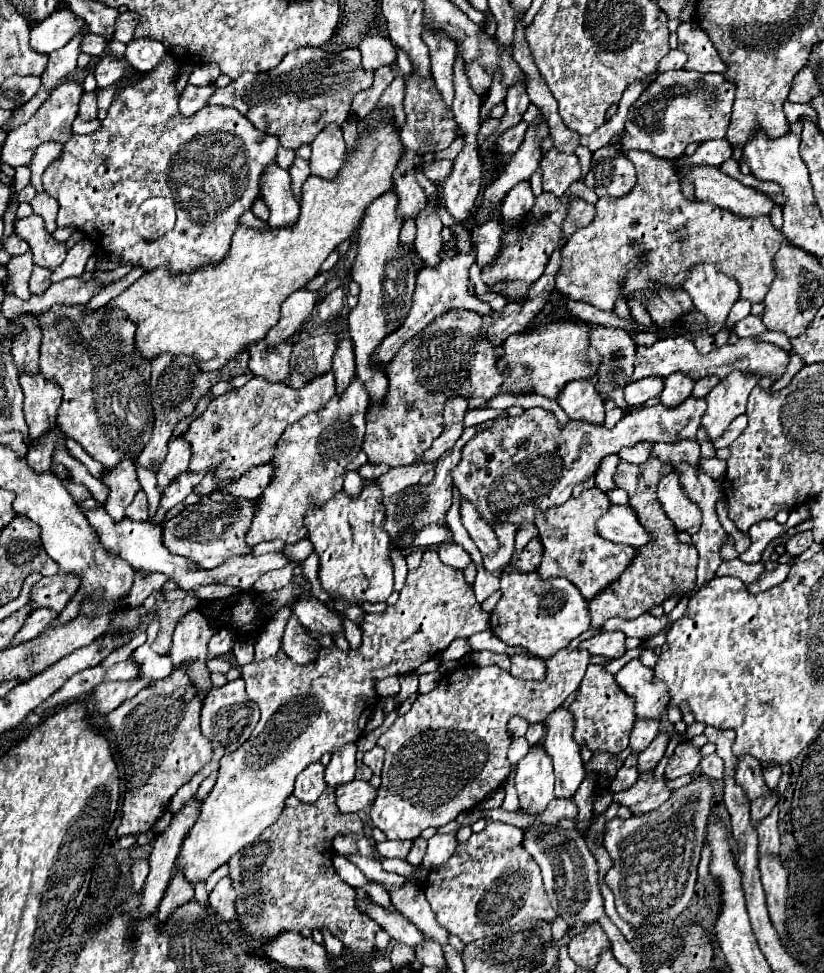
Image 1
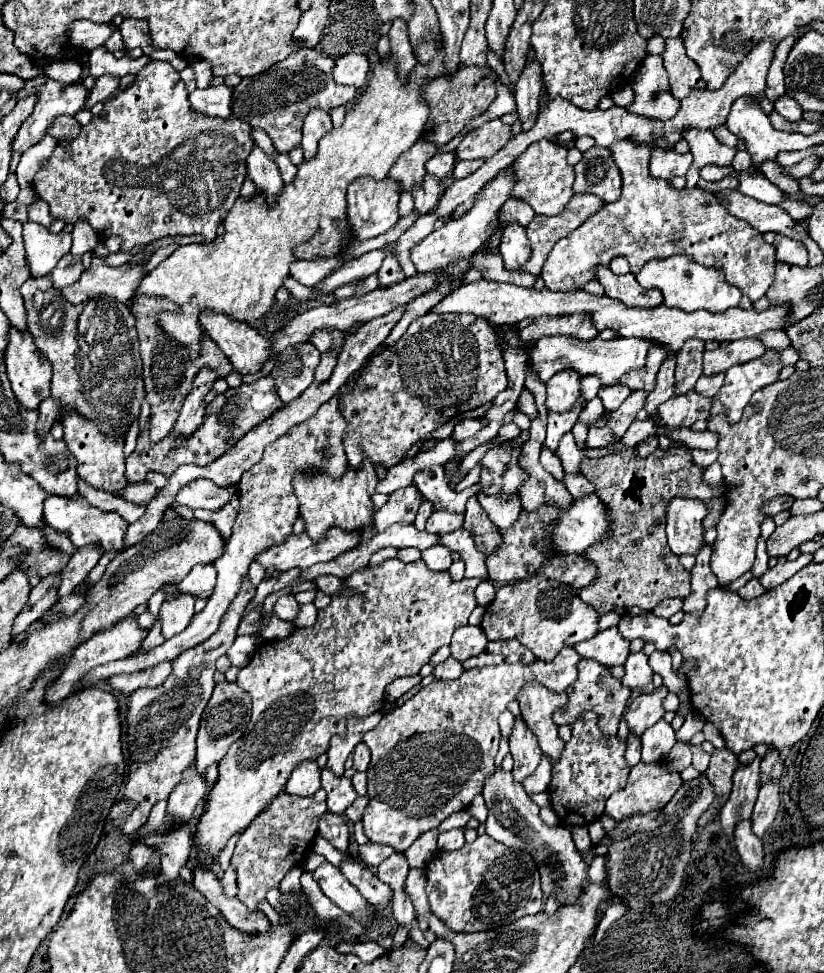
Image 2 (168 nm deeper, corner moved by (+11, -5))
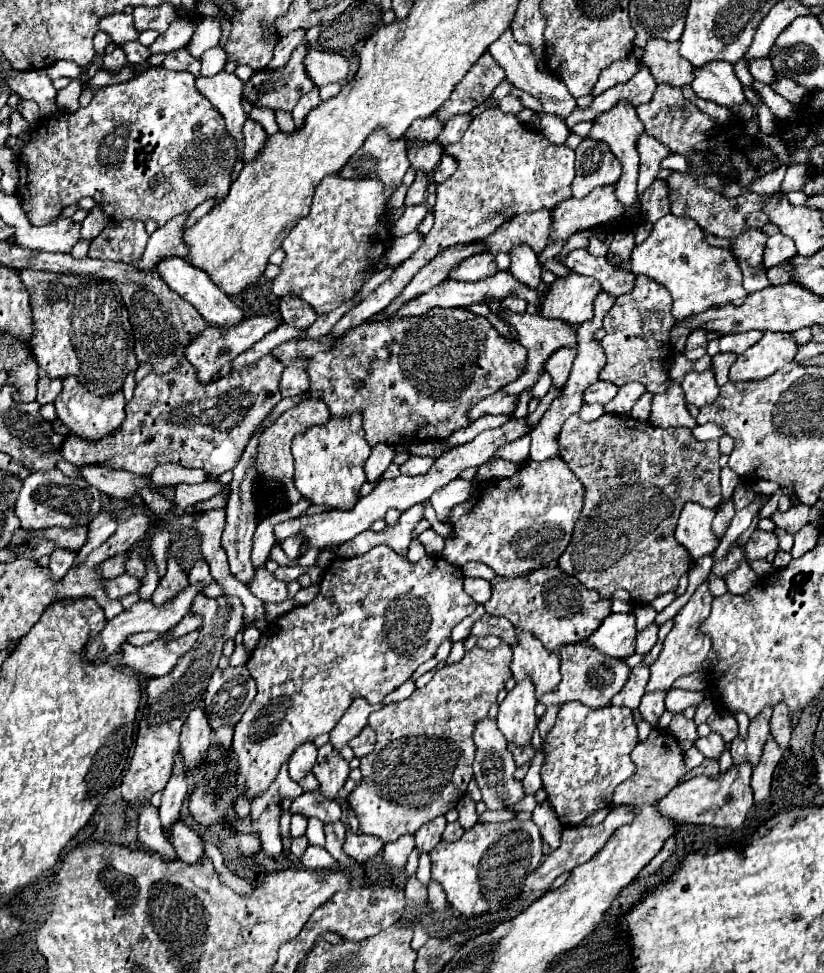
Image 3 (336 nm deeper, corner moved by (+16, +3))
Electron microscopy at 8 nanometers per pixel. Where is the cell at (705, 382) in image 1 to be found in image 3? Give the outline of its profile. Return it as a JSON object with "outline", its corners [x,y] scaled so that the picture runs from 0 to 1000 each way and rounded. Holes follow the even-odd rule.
{"outline":[[[869,364],[864,368],[867,386],[869,386],[869,395],[871,397],[879,397],[883,393],[883,380],[886,380],[891,370],[893,370],[893,364]]]}

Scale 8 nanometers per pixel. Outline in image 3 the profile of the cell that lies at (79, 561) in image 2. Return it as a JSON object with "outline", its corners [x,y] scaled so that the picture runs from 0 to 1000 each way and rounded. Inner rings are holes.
{"outline":[[[124,524],[121,528],[117,528],[112,532],[112,536],[107,539],[107,553],[102,557],[102,561],[92,567],[92,573],[90,573],[90,580],[97,580],[100,576],[104,576],[104,571],[121,563],[141,545],[141,532],[136,530],[133,524]]]}

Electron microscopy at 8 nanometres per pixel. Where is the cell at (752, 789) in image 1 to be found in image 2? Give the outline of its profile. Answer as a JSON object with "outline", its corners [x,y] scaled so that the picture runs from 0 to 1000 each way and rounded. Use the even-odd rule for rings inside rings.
{"outline":[[[875,769],[863,775],[863,783],[860,783],[860,789],[856,791],[856,798],[868,808],[868,814],[870,814],[868,822],[873,822],[887,814],[887,806],[890,806],[887,800],[890,800],[894,785],[897,785],[897,781],[894,781],[894,777],[890,777],[890,773],[885,769]]]}

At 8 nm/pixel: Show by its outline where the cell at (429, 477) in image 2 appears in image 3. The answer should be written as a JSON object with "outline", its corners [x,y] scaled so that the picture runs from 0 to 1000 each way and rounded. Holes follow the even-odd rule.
{"outline":[[[498,469],[485,479],[485,485],[488,487],[495,487],[495,489],[507,489],[507,487],[519,485],[519,481],[524,479],[524,475],[527,475],[527,471],[522,471],[522,469]]]}

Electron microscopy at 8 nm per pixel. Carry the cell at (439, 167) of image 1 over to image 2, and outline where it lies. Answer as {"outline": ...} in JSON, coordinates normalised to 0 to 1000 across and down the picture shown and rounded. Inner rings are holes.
{"outline":[[[535,156],[518,166],[518,179],[538,183],[550,175],[550,171],[552,171],[552,156]]]}

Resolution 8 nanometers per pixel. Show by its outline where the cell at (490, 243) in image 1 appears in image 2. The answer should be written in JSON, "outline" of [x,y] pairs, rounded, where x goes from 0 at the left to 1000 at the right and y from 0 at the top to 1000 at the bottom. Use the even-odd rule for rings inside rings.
{"outline":[[[581,255],[576,259],[576,267],[574,267],[574,275],[586,280],[586,286],[593,288],[603,288],[603,290],[618,290],[620,282],[618,277],[613,277],[608,261],[596,261],[589,255]]]}

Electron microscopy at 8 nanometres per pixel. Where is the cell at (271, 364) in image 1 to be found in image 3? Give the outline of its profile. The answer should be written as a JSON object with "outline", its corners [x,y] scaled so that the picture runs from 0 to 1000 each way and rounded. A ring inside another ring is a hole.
{"outline":[[[204,265],[204,267],[194,269],[192,282],[197,284],[197,288],[199,288],[214,302],[218,302],[223,308],[228,308],[228,310],[243,321],[243,325],[245,325],[255,335],[279,337],[282,333],[291,333],[291,331],[296,329],[296,321],[294,321],[252,284],[248,284],[245,277],[231,273],[223,265]]]}

